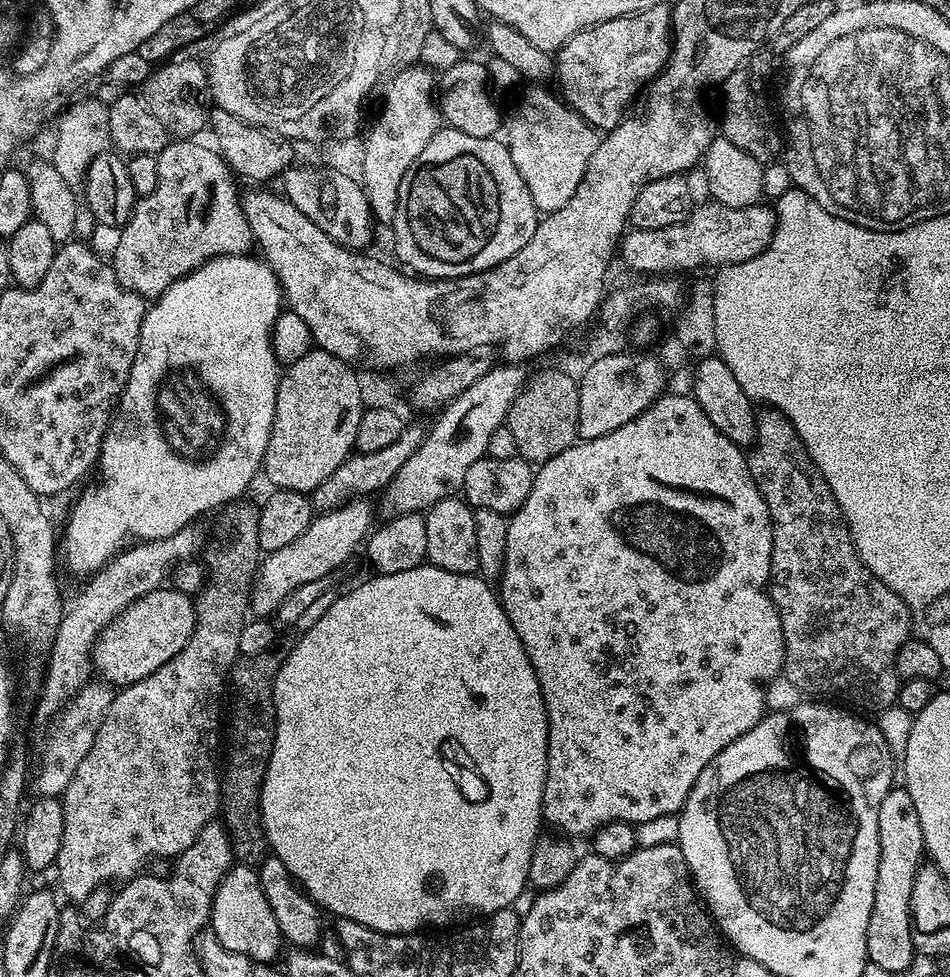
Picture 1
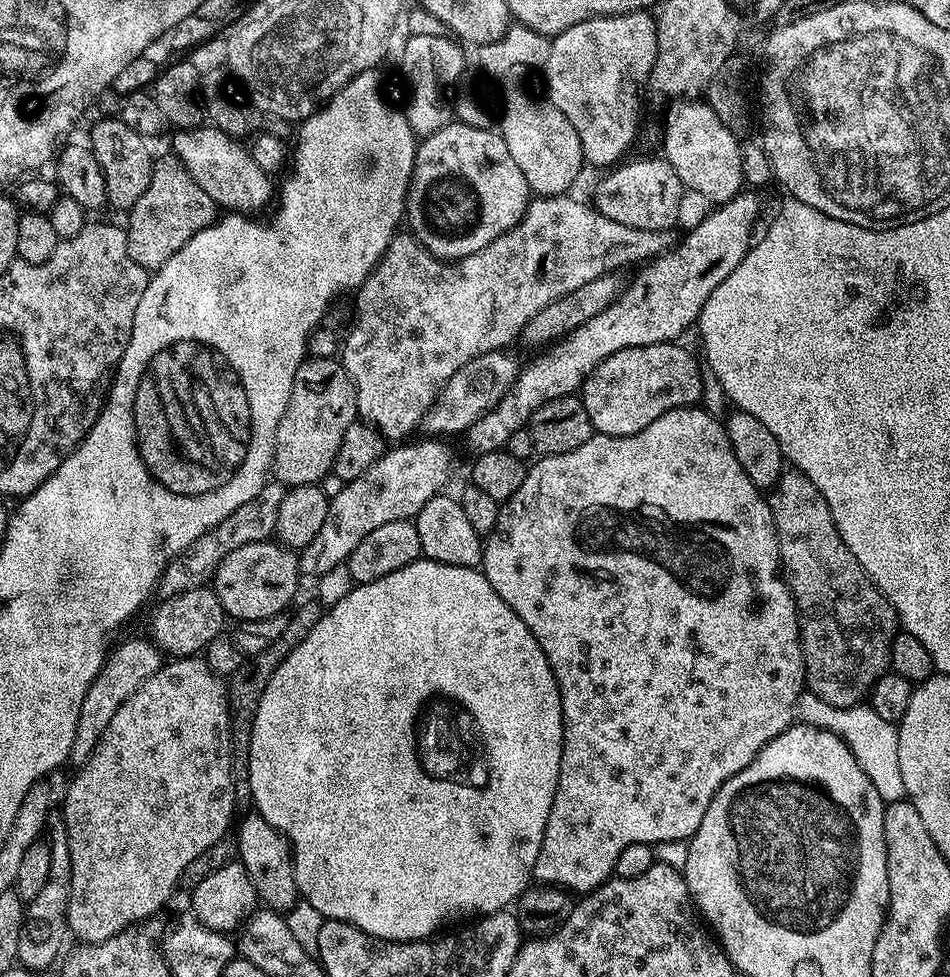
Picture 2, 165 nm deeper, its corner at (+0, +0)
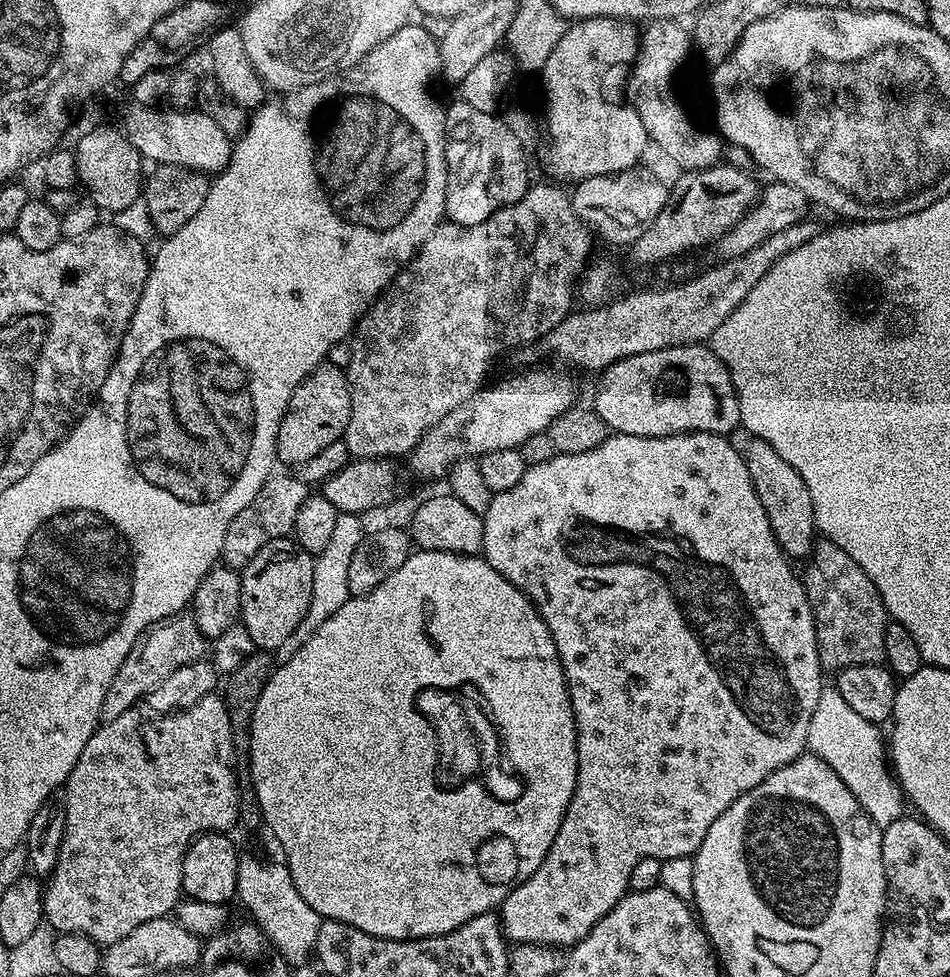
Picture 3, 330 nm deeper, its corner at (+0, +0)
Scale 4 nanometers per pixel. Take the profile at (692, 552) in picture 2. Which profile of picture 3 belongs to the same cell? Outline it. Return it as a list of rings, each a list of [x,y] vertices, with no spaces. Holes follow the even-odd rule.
[[[683,432],[673,436],[622,436],[609,434],[594,450],[586,450],[582,454],[570,454],[569,456],[557,454],[550,458],[550,462],[538,462],[529,464],[526,474],[522,474],[522,482],[518,486],[510,486],[510,490],[502,490],[495,493],[490,506],[482,514],[484,517],[484,551],[483,559],[488,561],[506,582],[510,582],[522,594],[528,596],[528,600],[540,612],[540,616],[546,622],[550,634],[554,638],[554,646],[558,650],[558,658],[562,662],[564,681],[568,683],[568,697],[572,703],[572,713],[576,719],[576,753],[578,754],[578,774],[574,794],[570,798],[570,806],[566,806],[566,814],[562,818],[562,826],[558,826],[558,834],[554,834],[554,842],[538,870],[526,882],[522,882],[509,894],[504,903],[499,905],[498,915],[502,921],[504,935],[509,941],[516,944],[550,944],[553,946],[571,946],[586,938],[586,934],[593,928],[628,892],[630,882],[630,870],[642,862],[642,858],[656,856],[659,860],[674,858],[695,857],[696,851],[702,846],[710,826],[718,822],[718,818],[728,809],[742,794],[748,790],[754,790],[758,782],[765,780],[774,770],[794,762],[798,757],[805,755],[808,747],[808,735],[810,734],[810,718],[814,718],[814,706],[818,706],[818,694],[822,687],[820,672],[820,651],[816,641],[816,623],[808,596],[804,592],[804,581],[799,575],[792,573],[793,565],[789,557],[778,546],[774,538],[774,530],[770,526],[770,518],[766,518],[766,510],[762,502],[758,502],[758,494],[754,494],[754,482],[750,482],[750,470],[746,470],[741,449],[731,444],[728,436],[715,436],[709,432]]]

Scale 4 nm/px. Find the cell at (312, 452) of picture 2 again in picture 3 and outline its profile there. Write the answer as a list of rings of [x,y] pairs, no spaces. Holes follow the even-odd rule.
[[[323,363],[315,368],[307,378],[294,390],[294,394],[288,403],[288,409],[284,411],[282,422],[278,426],[276,435],[276,458],[282,465],[291,464],[297,466],[306,463],[310,458],[329,446],[332,442],[342,439],[347,430],[347,423],[350,422],[350,390],[348,389],[348,377],[345,369],[336,368],[330,363]]]

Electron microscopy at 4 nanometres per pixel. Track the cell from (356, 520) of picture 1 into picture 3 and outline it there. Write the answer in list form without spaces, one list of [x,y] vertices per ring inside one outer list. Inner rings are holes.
[[[532,368],[521,376],[508,376],[490,384],[466,398],[462,406],[450,410],[442,422],[416,443],[407,457],[414,475],[424,480],[436,480],[439,476],[441,479],[447,477],[448,468],[459,460],[479,458],[490,454],[490,450],[519,448],[530,434],[547,432],[556,416],[577,403],[571,378],[552,368]]]

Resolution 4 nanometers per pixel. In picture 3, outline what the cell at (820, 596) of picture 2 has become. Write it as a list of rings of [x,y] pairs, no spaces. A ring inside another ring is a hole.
[[[825,538],[817,539],[812,555],[807,557],[804,566],[804,592],[814,614],[821,665],[825,669],[841,670],[859,664],[881,663],[890,617],[880,591],[866,575],[864,567],[854,562],[846,550]]]

